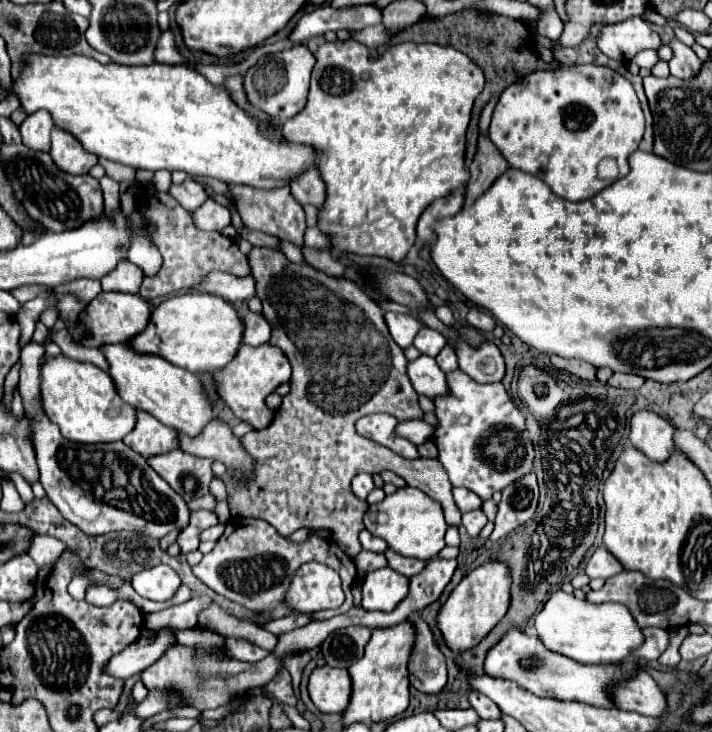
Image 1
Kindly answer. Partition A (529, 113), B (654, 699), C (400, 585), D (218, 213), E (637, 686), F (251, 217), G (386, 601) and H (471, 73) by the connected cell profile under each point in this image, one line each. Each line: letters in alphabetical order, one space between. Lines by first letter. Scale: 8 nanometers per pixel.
A
B E
C G
D
F
H

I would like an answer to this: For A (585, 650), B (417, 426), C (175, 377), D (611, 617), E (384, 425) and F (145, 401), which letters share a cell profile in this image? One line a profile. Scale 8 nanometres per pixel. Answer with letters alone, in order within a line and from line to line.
A D
B
C F
E

